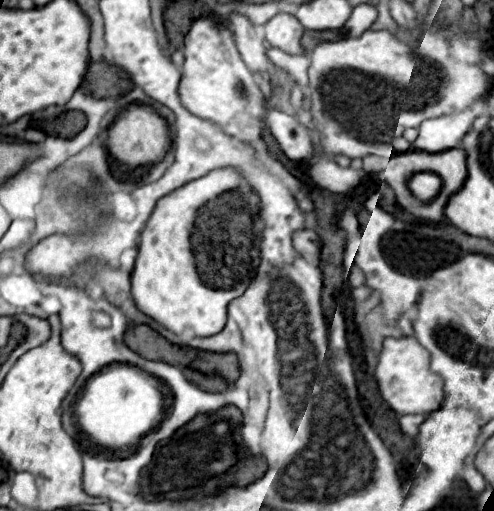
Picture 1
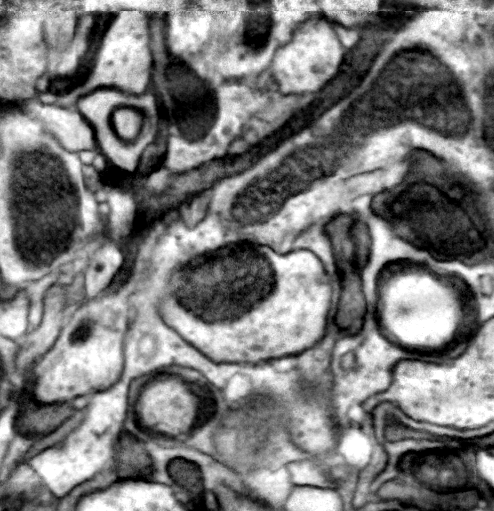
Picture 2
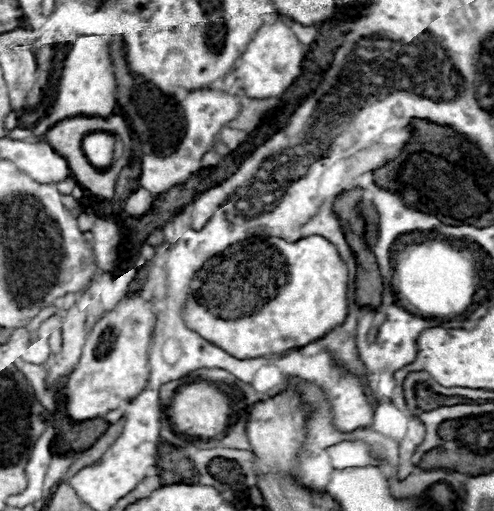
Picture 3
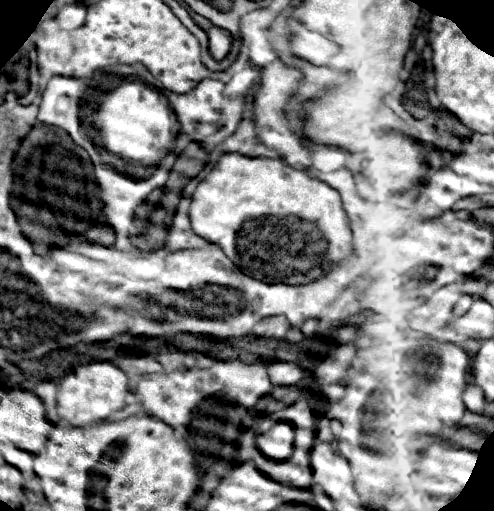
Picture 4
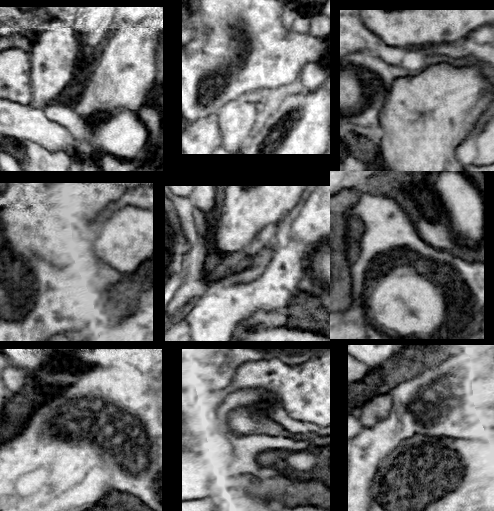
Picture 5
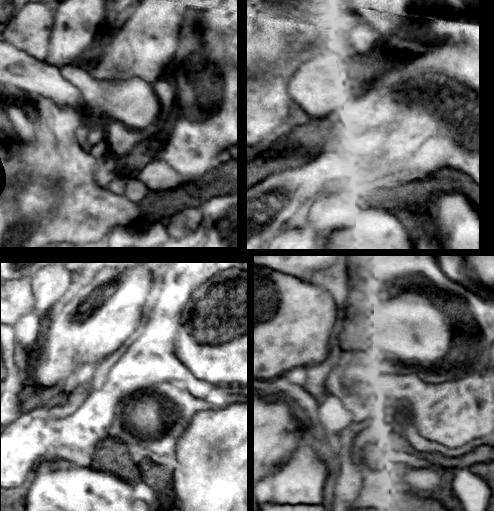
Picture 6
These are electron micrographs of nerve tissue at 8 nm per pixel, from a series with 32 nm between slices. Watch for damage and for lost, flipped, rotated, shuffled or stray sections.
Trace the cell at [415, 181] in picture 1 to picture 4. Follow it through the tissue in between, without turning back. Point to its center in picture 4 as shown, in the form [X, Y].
[276, 444]

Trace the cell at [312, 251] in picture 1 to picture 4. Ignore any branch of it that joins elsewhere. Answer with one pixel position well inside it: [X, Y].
[272, 325]

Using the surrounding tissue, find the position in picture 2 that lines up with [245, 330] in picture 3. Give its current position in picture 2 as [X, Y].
[223, 335]

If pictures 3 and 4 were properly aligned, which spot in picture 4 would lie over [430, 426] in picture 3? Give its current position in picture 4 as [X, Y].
[235, 17]

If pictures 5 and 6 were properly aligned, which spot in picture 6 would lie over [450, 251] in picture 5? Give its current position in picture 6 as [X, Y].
[464, 284]

